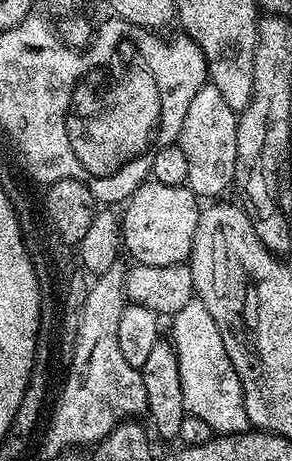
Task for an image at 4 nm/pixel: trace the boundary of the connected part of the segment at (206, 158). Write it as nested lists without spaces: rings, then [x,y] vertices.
[[[211,82],[204,83],[186,109],[178,143],[182,154],[186,154],[186,186],[197,198],[220,198],[228,187],[233,187],[238,158],[237,119],[236,111],[222,99],[222,93]]]

